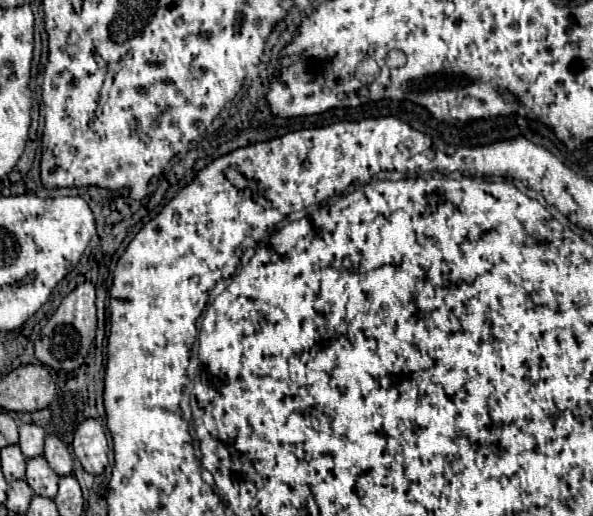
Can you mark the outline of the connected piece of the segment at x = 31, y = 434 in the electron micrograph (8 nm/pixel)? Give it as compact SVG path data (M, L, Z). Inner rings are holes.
M22 424L20 426L20 442L18 442L22 454L28 456L28 458L42 456L44 436L46 436L46 432L40 426L36 426L36 424Z

